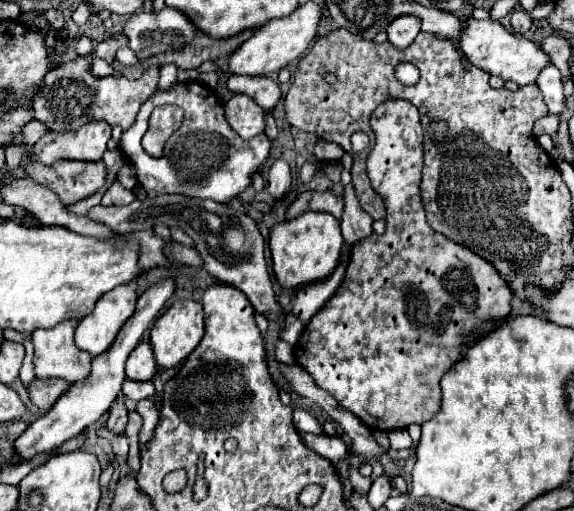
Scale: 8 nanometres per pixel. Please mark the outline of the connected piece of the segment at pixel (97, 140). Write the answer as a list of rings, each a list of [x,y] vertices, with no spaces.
[[[102,121],[88,123],[86,127],[68,135],[44,135],[34,147],[30,163],[52,165],[60,159],[72,161],[100,161],[110,139],[110,125]]]

